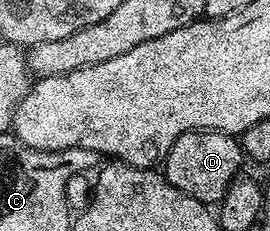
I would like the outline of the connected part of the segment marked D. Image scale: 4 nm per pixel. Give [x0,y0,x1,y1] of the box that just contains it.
[163,132,243,206]

